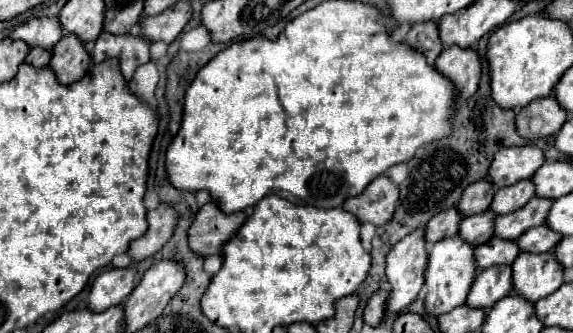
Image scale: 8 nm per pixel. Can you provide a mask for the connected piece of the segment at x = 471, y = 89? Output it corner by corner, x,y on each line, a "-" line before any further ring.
450,46
440,52
434,68
456,86
456,104
462,104
476,92
480,80
480,60
474,50

